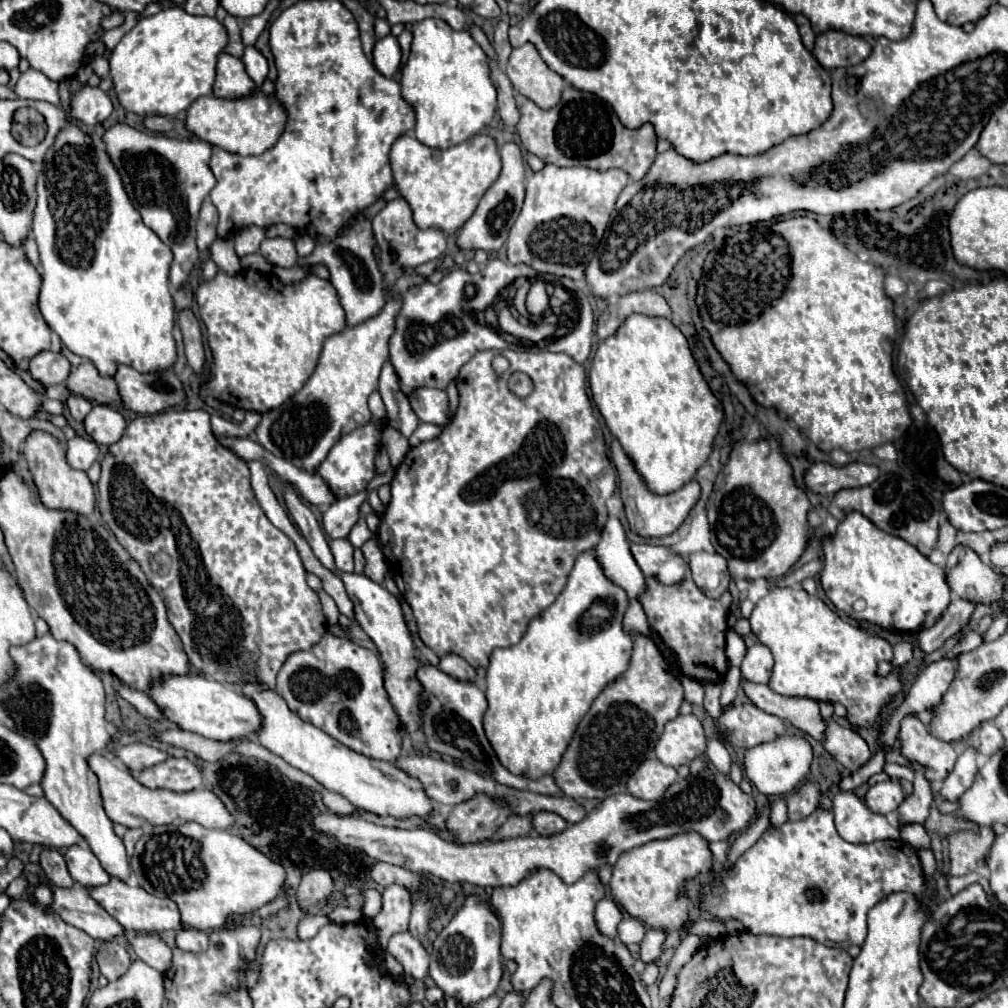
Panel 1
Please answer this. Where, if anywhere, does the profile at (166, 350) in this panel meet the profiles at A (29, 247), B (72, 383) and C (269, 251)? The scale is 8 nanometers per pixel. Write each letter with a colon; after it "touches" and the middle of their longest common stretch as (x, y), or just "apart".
A: touches (37, 250)
B: touches (97, 368)
C: apart

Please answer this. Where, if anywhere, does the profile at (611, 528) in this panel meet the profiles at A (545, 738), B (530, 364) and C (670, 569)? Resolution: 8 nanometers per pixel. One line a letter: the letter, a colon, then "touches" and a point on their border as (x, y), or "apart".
A: touches (609, 578)
B: touches (601, 532)
C: touches (636, 562)

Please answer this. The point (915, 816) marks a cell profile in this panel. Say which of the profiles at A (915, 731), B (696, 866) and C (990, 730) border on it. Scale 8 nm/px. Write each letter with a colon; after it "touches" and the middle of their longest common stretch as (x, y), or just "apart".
A: touches (922, 771)
B: apart
C: apart

